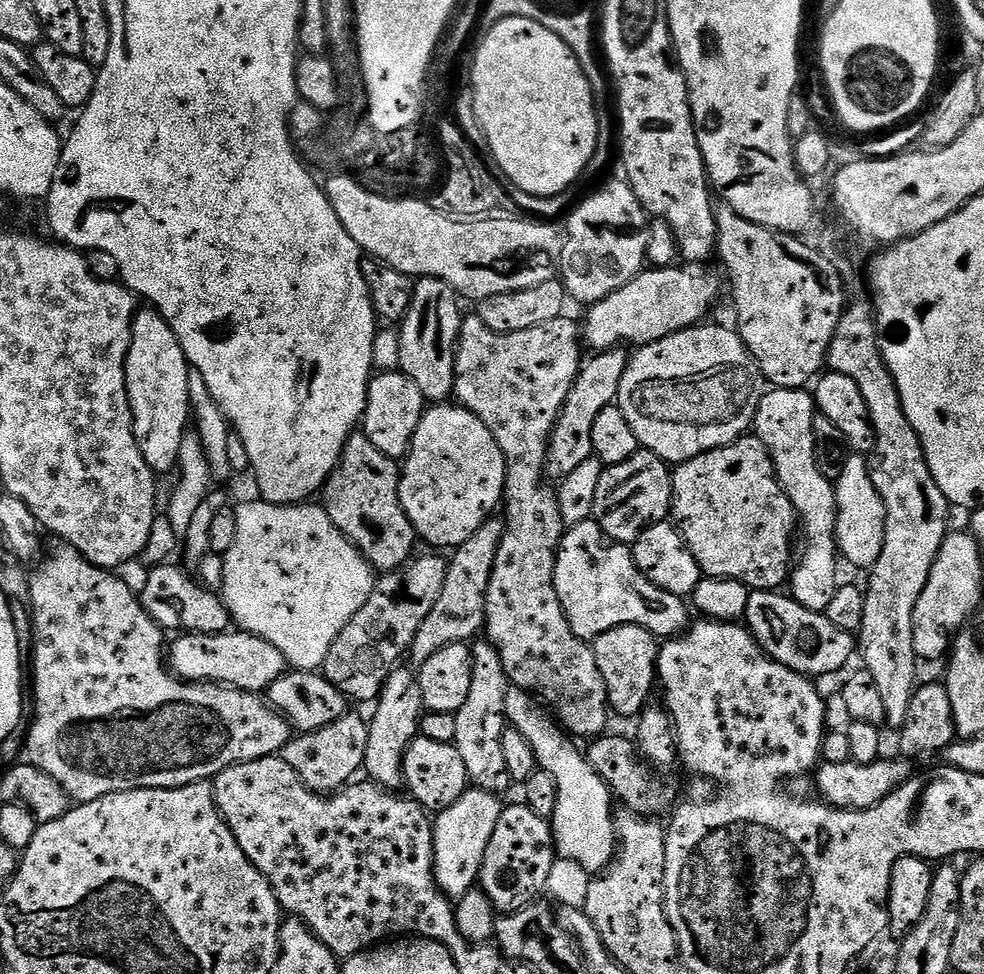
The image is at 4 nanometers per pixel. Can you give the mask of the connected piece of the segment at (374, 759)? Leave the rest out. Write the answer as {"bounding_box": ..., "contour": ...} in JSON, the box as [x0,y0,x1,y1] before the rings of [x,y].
{"bounding_box":[363,667,426,790],"contour":[[[404,667],[395,668],[384,683],[378,703],[375,705],[376,713],[370,716],[368,725],[363,771],[368,772],[367,779],[371,783],[389,790],[399,789],[404,784],[404,755],[412,741],[416,739],[420,730],[420,717],[426,711],[417,673],[411,667],[408,667],[409,669]]]}

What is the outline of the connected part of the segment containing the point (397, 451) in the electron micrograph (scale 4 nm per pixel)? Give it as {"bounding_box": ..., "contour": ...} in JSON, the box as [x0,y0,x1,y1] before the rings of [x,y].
{"bounding_box":[362,370,426,462],"contour":[[[399,370],[373,375],[368,384],[368,405],[364,411],[362,434],[382,450],[391,460],[400,462],[407,457],[408,448],[412,444],[414,430],[418,430],[418,422],[426,411],[426,401],[422,390]]]}

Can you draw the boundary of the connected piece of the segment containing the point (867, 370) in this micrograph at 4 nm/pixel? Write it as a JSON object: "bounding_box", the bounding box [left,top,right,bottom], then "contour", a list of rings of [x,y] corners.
{"bounding_box":[827,303,950,730],"contour":[[[849,303],[845,307],[842,318],[838,322],[838,330],[834,332],[834,338],[830,342],[830,350],[828,351],[827,367],[838,374],[846,374],[846,378],[854,378],[854,382],[858,382],[858,390],[862,390],[862,398],[866,398],[866,406],[870,410],[870,422],[876,431],[876,446],[874,449],[875,455],[880,455],[877,458],[876,464],[871,465],[872,481],[878,490],[878,494],[882,498],[882,502],[886,506],[886,534],[884,535],[884,545],[882,546],[882,554],[878,554],[878,562],[873,564],[870,569],[868,584],[866,583],[866,614],[862,614],[862,626],[858,633],[858,652],[864,655],[863,667],[870,674],[874,674],[874,682],[878,686],[878,690],[882,693],[882,706],[884,707],[884,718],[887,727],[892,727],[892,730],[899,730],[906,722],[906,710],[910,710],[910,702],[912,701],[912,693],[917,687],[918,679],[916,680],[916,664],[918,657],[914,648],[914,608],[918,605],[918,598],[922,597],[922,592],[926,590],[926,584],[931,574],[931,567],[934,566],[935,558],[938,556],[939,550],[942,549],[943,540],[948,536],[950,525],[948,525],[948,511],[950,505],[946,494],[942,494],[942,490],[938,486],[938,482],[934,482],[934,474],[930,474],[930,466],[926,462],[926,454],[922,450],[922,442],[918,438],[918,434],[914,430],[914,426],[910,426],[910,418],[906,418],[904,407],[900,401],[898,394],[898,386],[896,380],[890,374],[890,370],[884,361],[884,350],[882,347],[882,332],[878,327],[878,317],[875,307],[871,303],[868,304],[852,304]]]}

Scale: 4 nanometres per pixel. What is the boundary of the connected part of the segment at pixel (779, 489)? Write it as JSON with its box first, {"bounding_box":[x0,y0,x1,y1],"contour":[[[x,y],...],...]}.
{"bounding_box":[670,434,798,592],"contour":[[[745,434],[732,444],[727,444],[725,448],[715,448],[709,452],[703,452],[694,458],[690,458],[684,464],[675,465],[672,473],[672,510],[670,516],[676,527],[679,528],[680,533],[683,534],[684,541],[686,541],[689,550],[694,554],[701,573],[705,577],[713,576],[719,580],[737,580],[745,584],[749,590],[762,592],[780,590],[783,589],[783,584],[785,587],[789,583],[790,565],[794,560],[794,552],[792,556],[792,527],[797,527],[798,517],[796,508],[790,502],[790,498],[784,493],[784,488],[780,485],[780,480],[776,476],[776,467],[772,461],[772,456],[759,436]]]}

